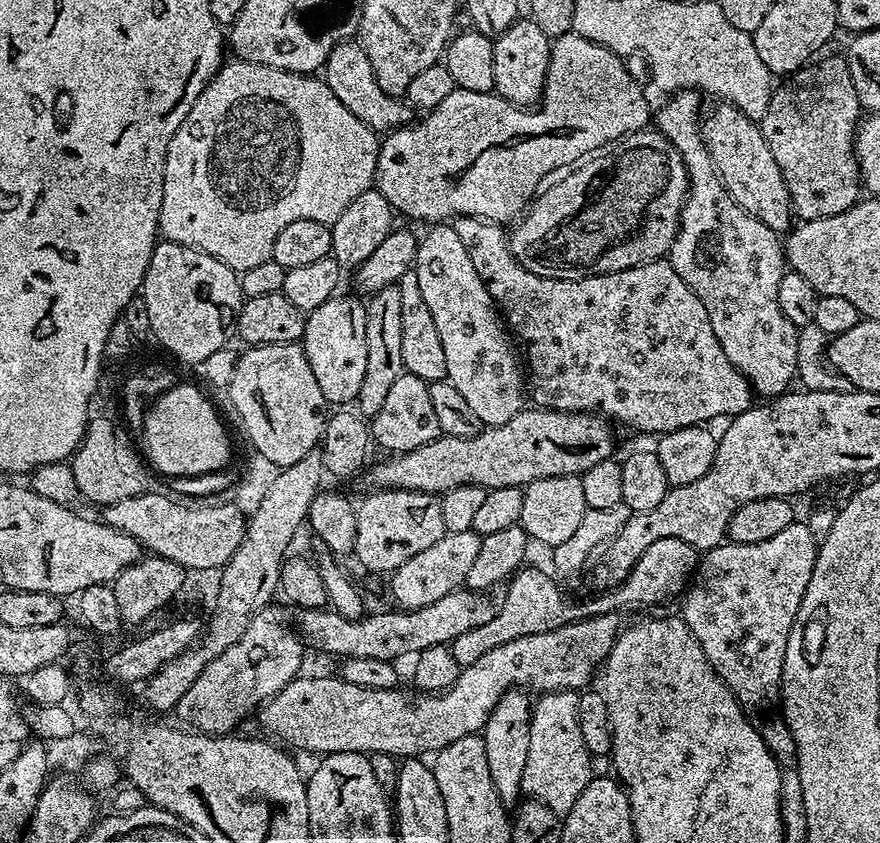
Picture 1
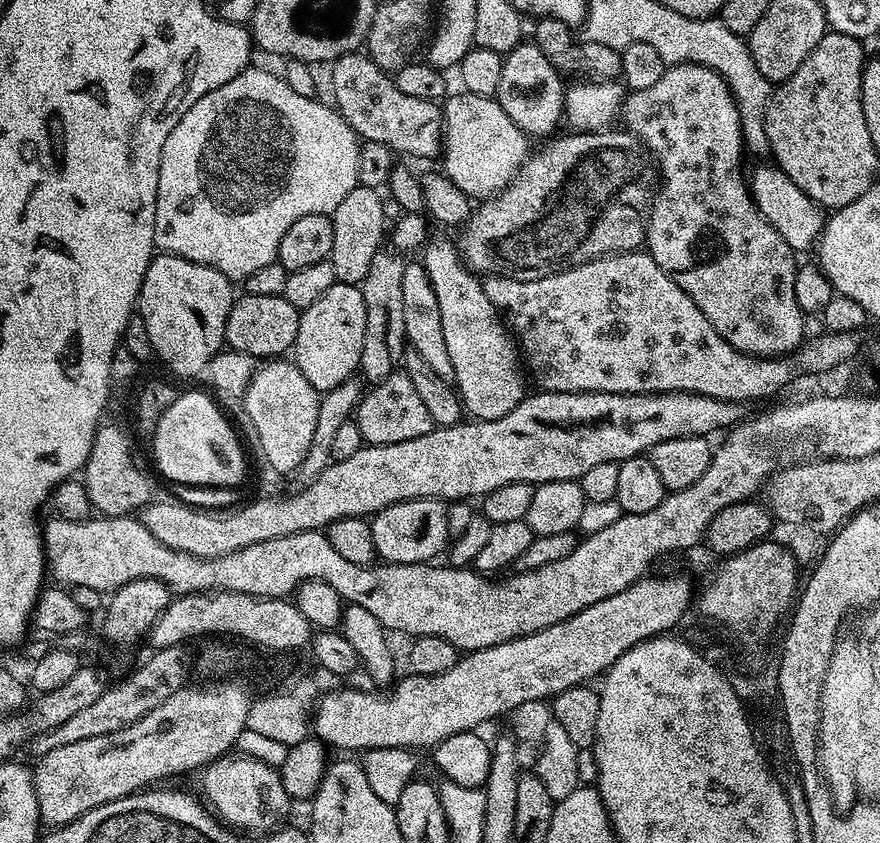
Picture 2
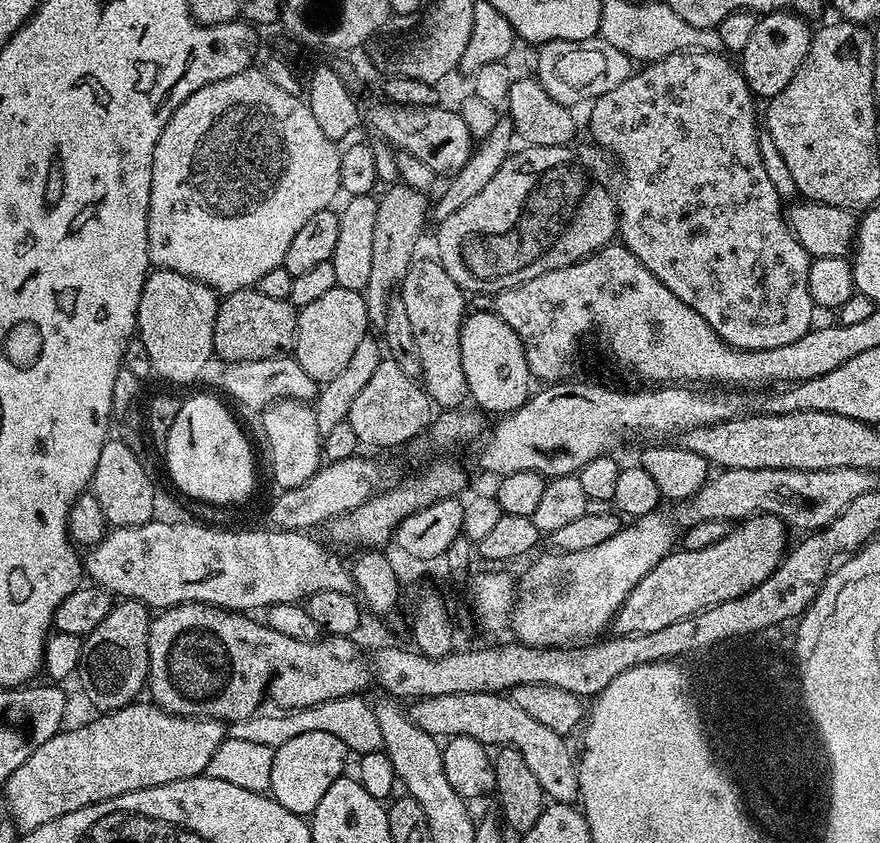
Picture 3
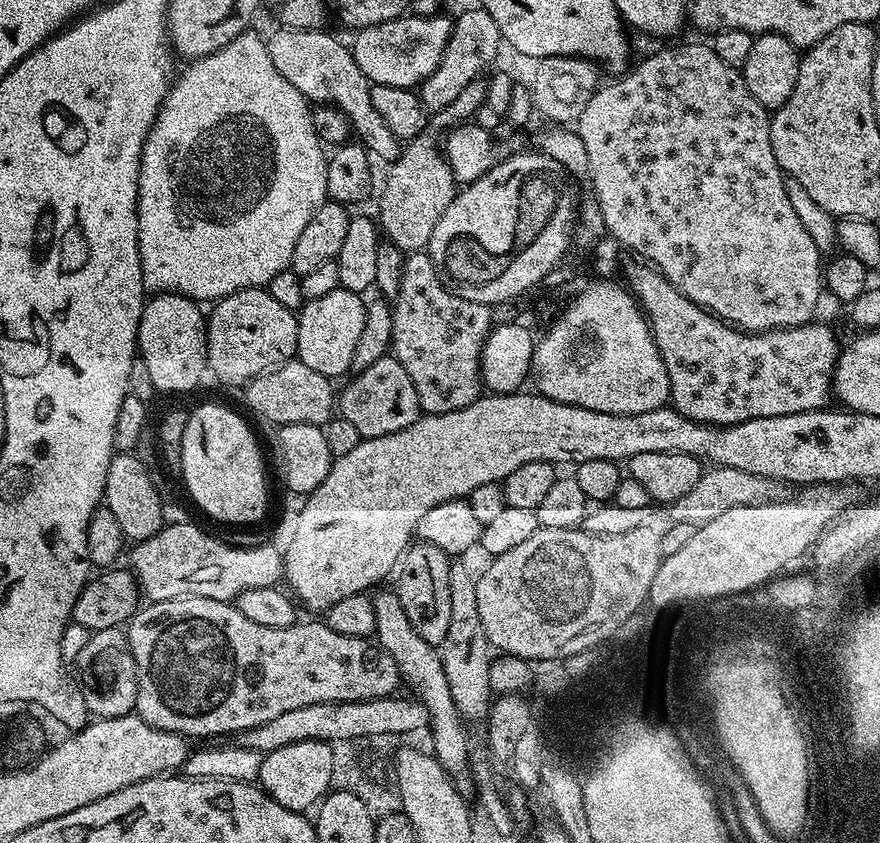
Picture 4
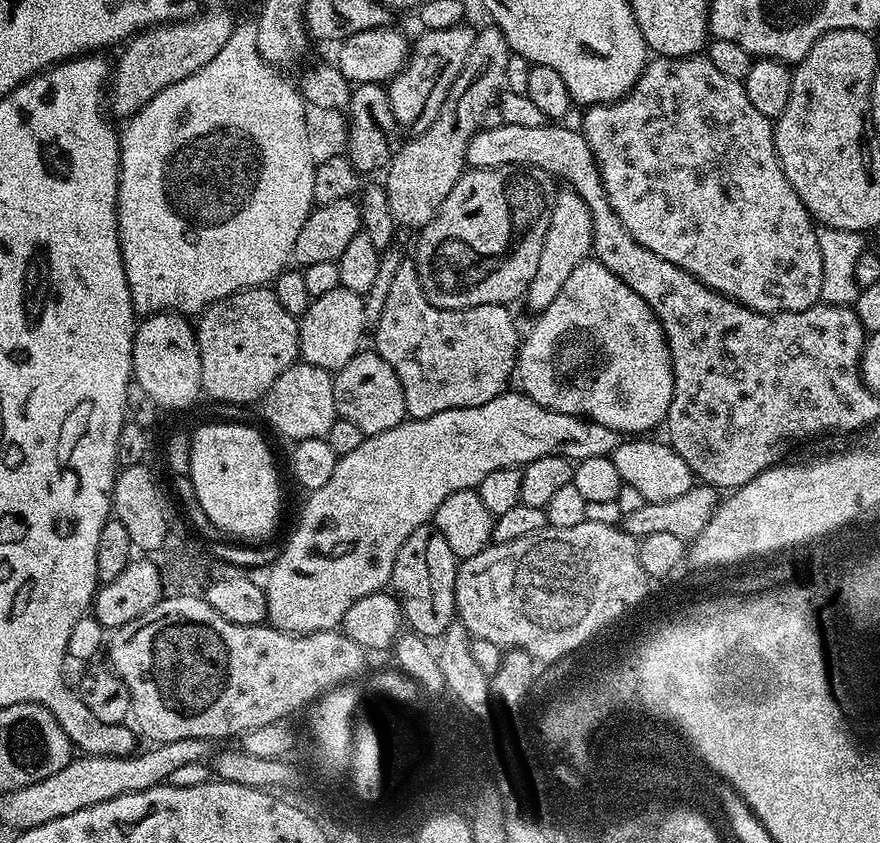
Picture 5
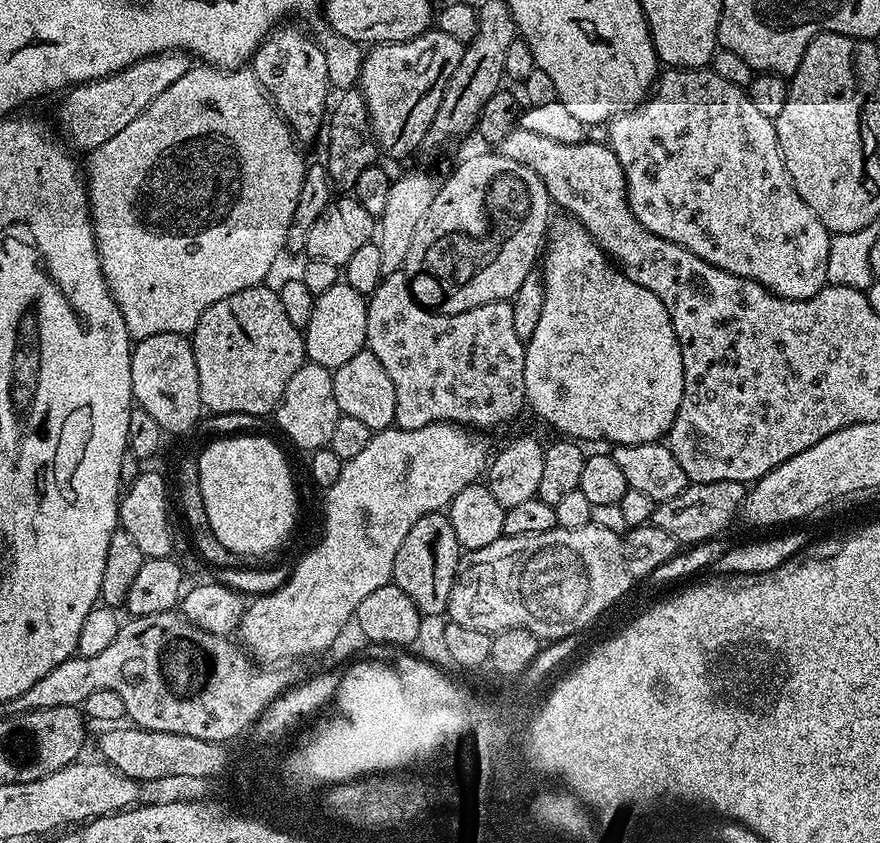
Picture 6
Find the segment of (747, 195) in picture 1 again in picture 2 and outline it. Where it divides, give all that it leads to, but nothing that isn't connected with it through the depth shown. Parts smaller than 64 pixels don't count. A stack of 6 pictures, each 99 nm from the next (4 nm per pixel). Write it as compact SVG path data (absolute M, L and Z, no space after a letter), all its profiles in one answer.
M768 162L761 164L764 164L761 168L756 168L753 172L751 169L750 172L750 191L756 209L760 211L762 218L766 218L766 222L770 222L770 226L774 226L774 230L778 230L778 234L782 234L782 242L786 242L786 246L790 246L793 252L811 253L824 229L825 209L806 194L802 194L802 190L798 190L798 186L790 182L790 178L781 168Z

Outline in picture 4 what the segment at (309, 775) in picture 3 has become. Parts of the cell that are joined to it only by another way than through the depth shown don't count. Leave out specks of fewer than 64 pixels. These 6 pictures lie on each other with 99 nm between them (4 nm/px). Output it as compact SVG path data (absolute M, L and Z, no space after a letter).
M303 740L302 742L294 742L290 746L282 746L273 752L263 753L258 784L270 798L274 798L274 802L304 814L309 811L307 808L311 804L312 807L319 805L320 801L324 799L330 788L331 774L332 750L329 743L323 740Z

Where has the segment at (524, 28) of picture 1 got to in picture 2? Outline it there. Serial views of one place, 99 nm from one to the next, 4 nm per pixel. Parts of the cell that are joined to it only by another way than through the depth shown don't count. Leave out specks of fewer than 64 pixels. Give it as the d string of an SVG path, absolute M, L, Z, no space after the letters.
M521 42L504 56L502 78L494 99L502 106L502 110L506 110L506 114L510 114L510 122L519 126L525 136L551 137L557 131L556 123L561 123L564 117L566 84L560 81L560 76L561 73L536 43Z

